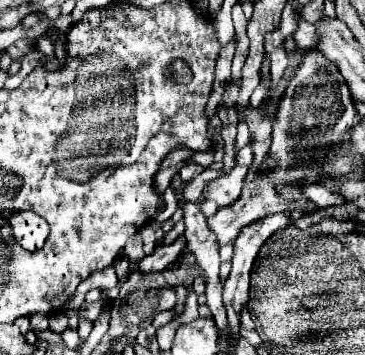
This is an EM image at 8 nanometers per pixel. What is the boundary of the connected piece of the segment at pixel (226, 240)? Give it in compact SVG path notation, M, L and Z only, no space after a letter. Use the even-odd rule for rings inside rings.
M255 178L253 182L243 186L243 192L235 204L227 208L219 208L211 218L207 218L209 228L217 236L217 244L225 246L231 244L243 226L265 218L275 212L285 212L293 206L287 200L277 198L275 186L265 178Z

